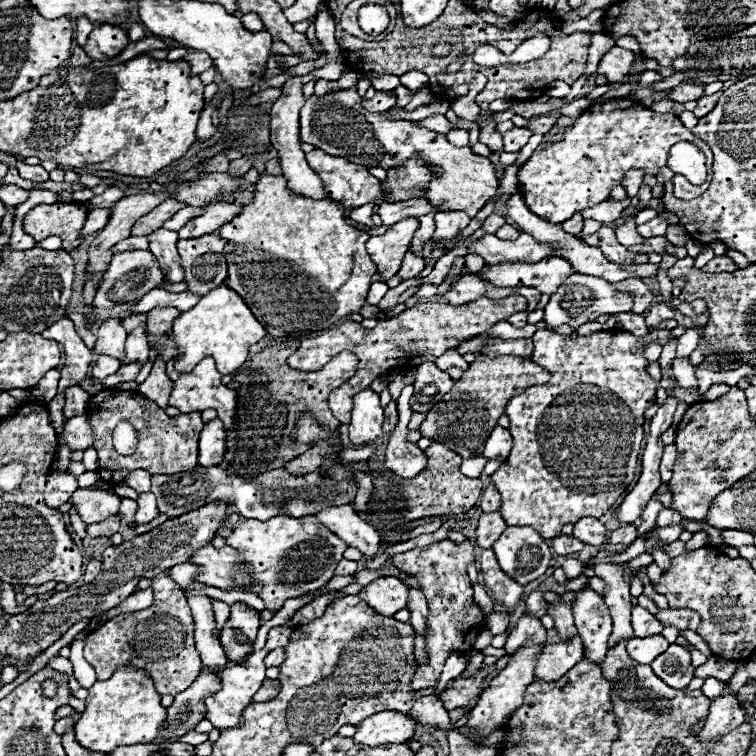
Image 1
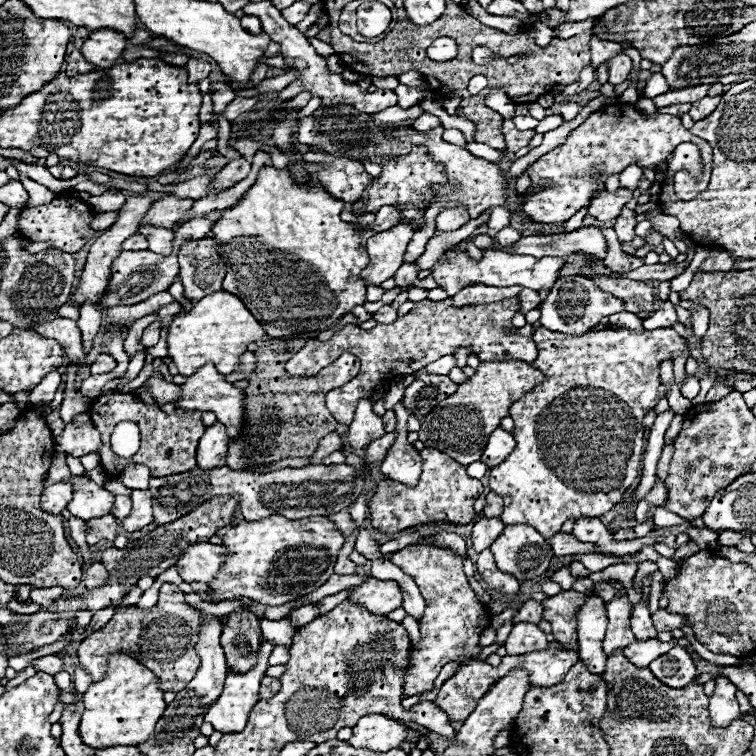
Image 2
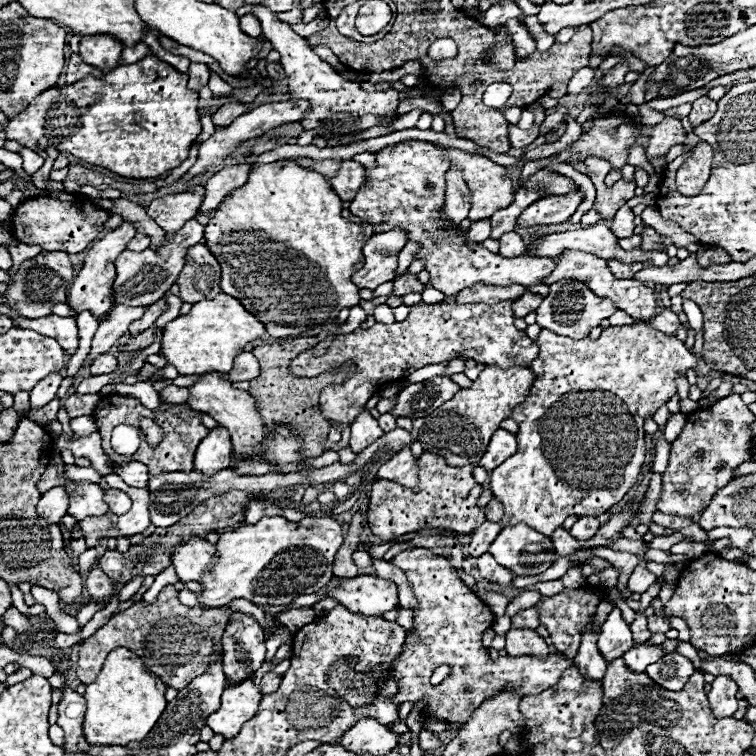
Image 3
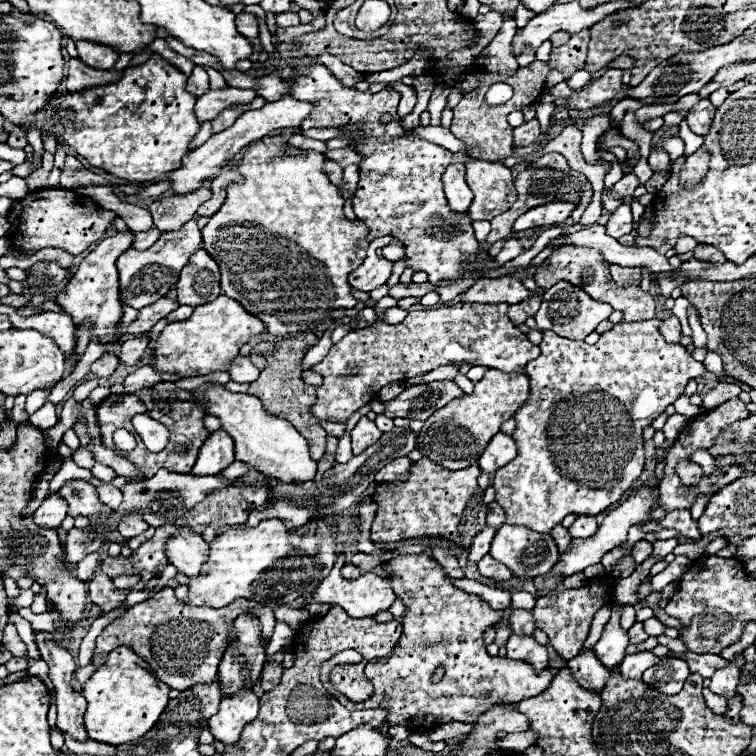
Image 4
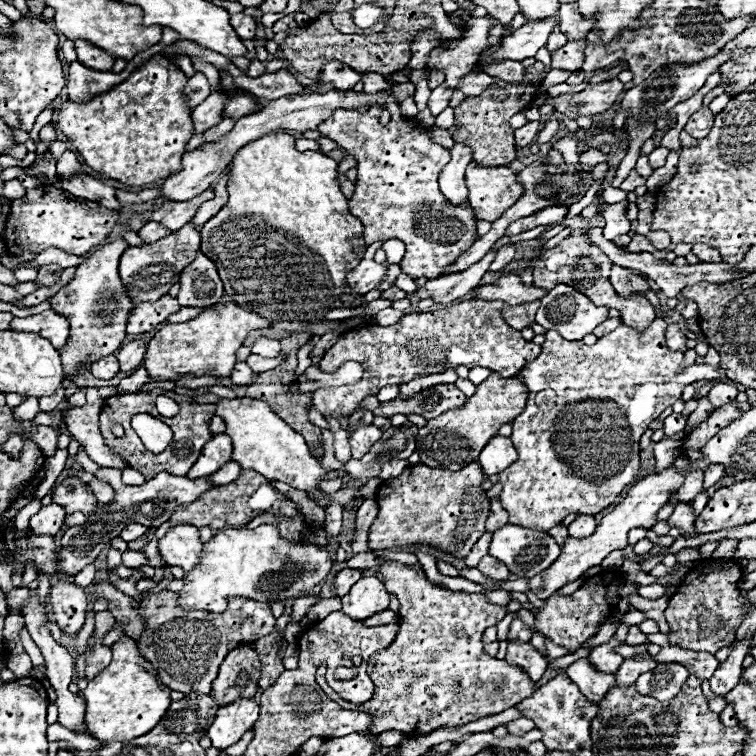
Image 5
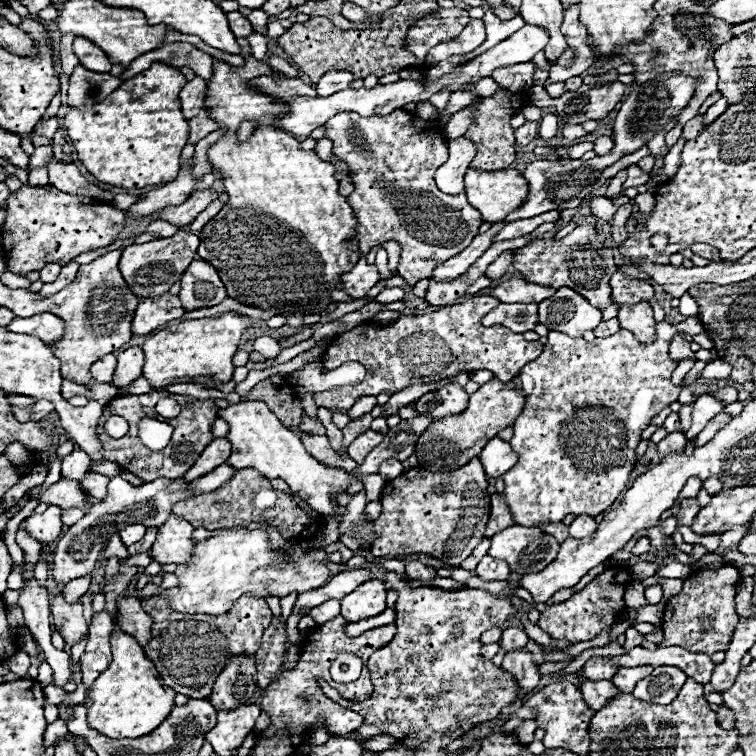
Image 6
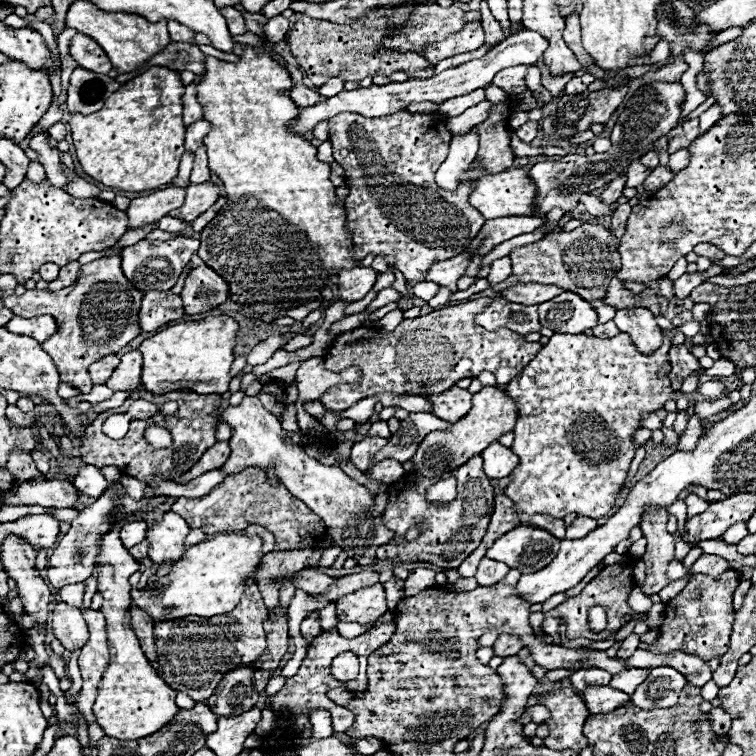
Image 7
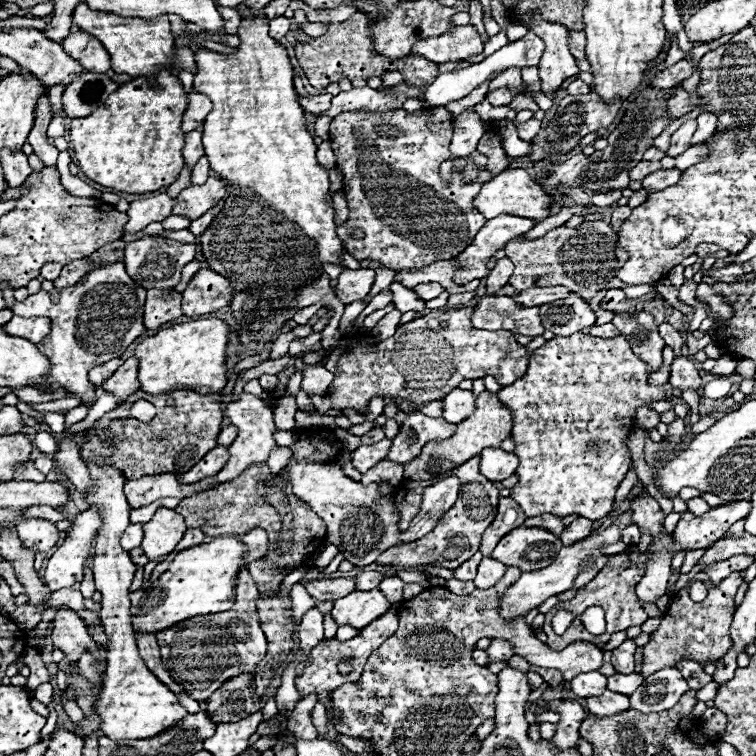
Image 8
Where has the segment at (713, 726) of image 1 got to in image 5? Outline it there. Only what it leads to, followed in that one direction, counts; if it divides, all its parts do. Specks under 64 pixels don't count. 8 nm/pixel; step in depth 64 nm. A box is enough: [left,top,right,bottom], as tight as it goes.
[710,634,754,694]

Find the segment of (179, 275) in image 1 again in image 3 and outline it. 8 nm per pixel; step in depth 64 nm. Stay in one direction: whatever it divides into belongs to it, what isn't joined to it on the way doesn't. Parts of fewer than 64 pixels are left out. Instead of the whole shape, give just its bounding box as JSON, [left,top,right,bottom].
[112,198,166,246]

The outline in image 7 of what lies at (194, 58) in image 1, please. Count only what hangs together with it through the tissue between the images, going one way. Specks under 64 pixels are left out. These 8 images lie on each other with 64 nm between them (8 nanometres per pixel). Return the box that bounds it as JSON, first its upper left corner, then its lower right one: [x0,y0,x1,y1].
[182,82,204,126]

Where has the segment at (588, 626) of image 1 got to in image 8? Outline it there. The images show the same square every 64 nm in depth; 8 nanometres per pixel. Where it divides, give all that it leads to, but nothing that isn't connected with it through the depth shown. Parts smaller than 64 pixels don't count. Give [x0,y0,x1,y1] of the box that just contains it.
[586,690,630,716]

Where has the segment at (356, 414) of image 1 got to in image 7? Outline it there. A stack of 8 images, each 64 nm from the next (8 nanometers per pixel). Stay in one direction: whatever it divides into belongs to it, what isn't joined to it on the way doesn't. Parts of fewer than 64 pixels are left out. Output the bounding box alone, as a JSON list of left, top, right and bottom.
[350,438,384,472]

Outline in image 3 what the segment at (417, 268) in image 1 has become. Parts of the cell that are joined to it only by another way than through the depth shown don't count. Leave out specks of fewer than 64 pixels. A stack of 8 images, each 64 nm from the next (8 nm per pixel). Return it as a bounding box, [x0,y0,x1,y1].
[392,274,426,296]

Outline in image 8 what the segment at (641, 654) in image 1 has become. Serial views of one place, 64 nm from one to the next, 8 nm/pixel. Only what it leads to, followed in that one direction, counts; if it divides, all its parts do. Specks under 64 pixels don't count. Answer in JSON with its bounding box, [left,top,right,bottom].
[606,672,642,696]

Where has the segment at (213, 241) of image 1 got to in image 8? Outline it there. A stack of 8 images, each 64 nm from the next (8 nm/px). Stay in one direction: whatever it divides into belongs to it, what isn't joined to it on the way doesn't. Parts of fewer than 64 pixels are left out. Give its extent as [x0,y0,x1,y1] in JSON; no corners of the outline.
[182,268,234,316]

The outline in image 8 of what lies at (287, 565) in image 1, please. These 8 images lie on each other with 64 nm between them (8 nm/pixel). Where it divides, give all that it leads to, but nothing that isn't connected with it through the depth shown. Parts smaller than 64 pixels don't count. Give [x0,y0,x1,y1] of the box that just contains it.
[130,536,354,634]

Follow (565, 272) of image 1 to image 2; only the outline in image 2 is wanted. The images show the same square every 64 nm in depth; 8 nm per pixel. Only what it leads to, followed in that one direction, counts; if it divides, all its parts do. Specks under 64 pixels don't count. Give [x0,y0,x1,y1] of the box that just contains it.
[430,246,564,296]

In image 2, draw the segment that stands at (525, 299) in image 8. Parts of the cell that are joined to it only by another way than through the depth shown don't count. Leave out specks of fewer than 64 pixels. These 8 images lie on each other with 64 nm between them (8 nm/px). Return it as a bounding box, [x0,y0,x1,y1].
[450,284,522,306]

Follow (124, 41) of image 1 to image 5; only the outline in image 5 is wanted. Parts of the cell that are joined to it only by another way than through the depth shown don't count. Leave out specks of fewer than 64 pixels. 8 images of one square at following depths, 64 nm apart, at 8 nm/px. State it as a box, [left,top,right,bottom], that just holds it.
[74,40,114,72]

